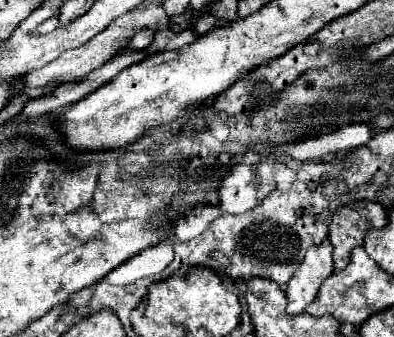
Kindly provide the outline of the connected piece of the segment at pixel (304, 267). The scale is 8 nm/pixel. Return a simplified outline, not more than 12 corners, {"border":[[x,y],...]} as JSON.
{"border":[[332,245],[312,247],[286,285],[300,315],[332,275]]}

